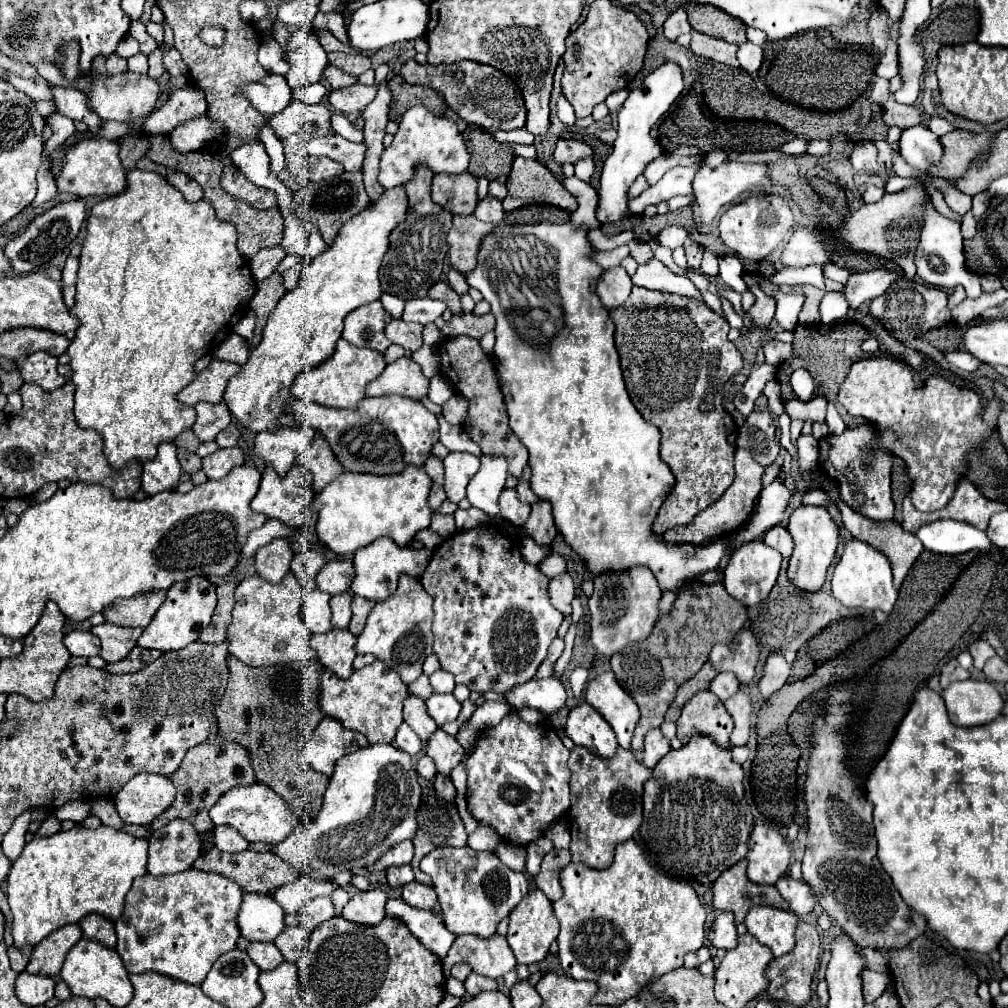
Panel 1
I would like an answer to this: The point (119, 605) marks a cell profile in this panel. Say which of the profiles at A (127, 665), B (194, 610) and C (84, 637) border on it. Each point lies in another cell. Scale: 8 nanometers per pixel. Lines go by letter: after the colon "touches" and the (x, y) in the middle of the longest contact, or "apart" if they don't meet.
A: apart
B: touches (156, 610)
C: apart

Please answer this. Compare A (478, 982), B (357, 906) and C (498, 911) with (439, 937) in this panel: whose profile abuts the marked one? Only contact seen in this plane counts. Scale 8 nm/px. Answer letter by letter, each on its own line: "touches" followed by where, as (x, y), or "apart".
A: apart
B: touches (385, 907)
C: touches (448, 928)

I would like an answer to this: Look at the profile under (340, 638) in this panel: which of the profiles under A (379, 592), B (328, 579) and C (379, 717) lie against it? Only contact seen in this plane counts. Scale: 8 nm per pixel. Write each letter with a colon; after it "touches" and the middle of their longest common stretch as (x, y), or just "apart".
A: apart
B: apart
C: touches (337, 675)

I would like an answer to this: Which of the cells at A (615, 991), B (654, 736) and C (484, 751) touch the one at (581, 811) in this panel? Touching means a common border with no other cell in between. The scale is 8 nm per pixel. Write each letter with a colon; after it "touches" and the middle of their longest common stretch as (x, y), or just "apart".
A: touches (605, 867)
B: touches (643, 763)
C: touches (569, 782)

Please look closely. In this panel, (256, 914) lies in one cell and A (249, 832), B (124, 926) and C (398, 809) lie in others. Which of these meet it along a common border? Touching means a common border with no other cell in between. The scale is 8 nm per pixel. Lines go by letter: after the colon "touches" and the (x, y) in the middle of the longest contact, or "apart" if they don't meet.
A: apart
B: touches (236, 915)
C: apart

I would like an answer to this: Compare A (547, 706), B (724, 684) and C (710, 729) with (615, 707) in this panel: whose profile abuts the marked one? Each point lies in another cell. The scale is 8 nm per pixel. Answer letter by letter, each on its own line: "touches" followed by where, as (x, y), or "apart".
A: apart
B: apart
C: apart

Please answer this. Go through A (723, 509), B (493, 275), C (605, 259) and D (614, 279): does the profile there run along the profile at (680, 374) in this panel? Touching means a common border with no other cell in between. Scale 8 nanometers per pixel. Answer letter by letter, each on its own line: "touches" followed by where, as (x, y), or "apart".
A: touches (713, 501)
B: touches (645, 420)
C: apart
D: touches (625, 301)

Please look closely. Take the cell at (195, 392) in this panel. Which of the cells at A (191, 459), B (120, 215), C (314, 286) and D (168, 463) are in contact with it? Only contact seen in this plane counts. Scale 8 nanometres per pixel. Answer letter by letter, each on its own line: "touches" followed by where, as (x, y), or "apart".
A: apart
B: touches (182, 389)
C: touches (228, 380)
D: apart

